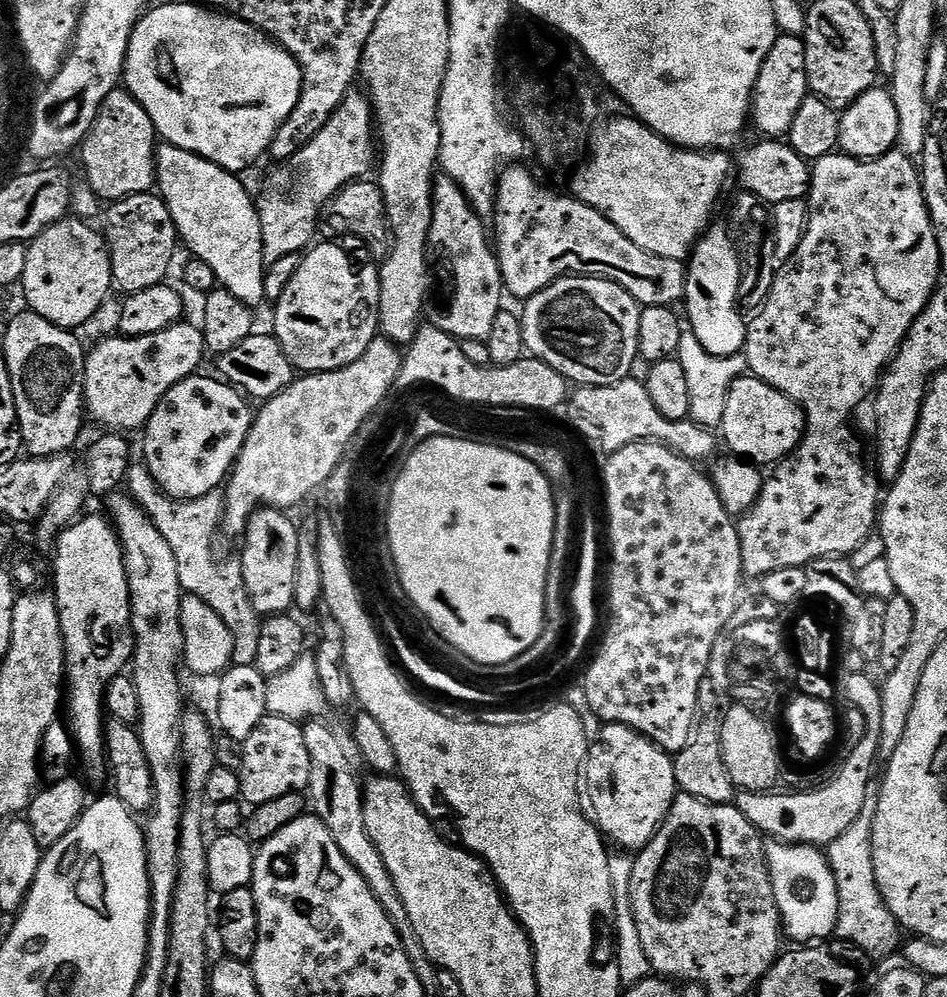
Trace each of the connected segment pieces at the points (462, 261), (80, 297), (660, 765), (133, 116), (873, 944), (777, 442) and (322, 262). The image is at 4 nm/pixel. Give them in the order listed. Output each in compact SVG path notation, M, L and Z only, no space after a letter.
M441 175L432 186L432 225L428 235L431 259L444 264L444 276L452 287L452 305L445 316L434 320L435 327L455 336L461 342L487 341L490 326L502 310L500 299L505 299L504 279L500 273L500 260L496 257L490 234L484 230L481 217L472 209L472 203L450 179Z
M65 218L52 228L47 228L41 236L28 244L28 261L22 281L23 288L24 296L28 299L27 307L31 311L46 318L51 324L57 324L59 328L83 329L114 288L112 259L108 253L107 239L92 231L91 223L84 223L77 218Z
M604 724L597 731L591 741L588 757L584 759L582 769L582 780L586 788L588 784L586 804L596 827L613 845L616 843L620 847L617 849L639 850L646 847L652 840L653 834L660 829L667 818L668 811L671 810L678 795L672 761L673 757L669 753L663 752L653 740L646 739L643 734L635 732L633 728L627 728L621 724Z
M117 90L109 94L106 102L102 102L102 110L90 130L90 134L84 139L82 153L84 152L84 172L88 183L96 195L97 201L115 202L124 200L127 196L152 192L157 187L156 183L156 150L158 137L156 127L146 114L144 107L137 102L126 90Z
M873 782L866 786L866 798L862 802L862 810L858 810L858 818L834 838L832 844L827 845L828 868L832 871L832 880L836 883L836 932L841 941L847 942L862 949L865 957L888 956L892 951L899 949L902 944L902 929L897 924L894 914L886 906L882 894L878 890L876 881L876 856L872 853L872 831L874 830L874 818L880 801L880 784Z
M745 374L737 378L734 386L730 386L730 398L726 398L726 414L722 414L719 431L724 432L724 440L728 443L728 448L732 451L729 453L733 457L747 460L757 466L775 466L790 456L795 448L800 447L800 440L806 431L804 409L786 398L786 394L774 390L774 386L762 382L757 376Z
M320 244L309 247L303 253L298 270L294 274L294 278L290 278L290 286L286 286L286 294L282 294L282 298L275 301L276 308L276 329L274 335L278 343L284 348L284 353L290 358L293 368L304 374L314 372L333 372L342 366L350 366L350 362L354 362L358 358L362 358L362 354L370 346L372 340L377 339L380 332L380 269L374 263L372 264L355 264L352 256L344 248L339 248L336 244Z

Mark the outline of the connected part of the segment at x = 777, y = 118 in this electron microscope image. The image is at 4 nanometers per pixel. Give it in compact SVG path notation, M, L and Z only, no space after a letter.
M777 35L774 46L770 46L770 54L762 62L762 70L758 80L752 87L752 106L750 109L751 127L756 127L761 137L784 138L790 130L790 122L794 122L794 114L798 114L798 106L810 95L808 75L806 74L806 46L798 36Z

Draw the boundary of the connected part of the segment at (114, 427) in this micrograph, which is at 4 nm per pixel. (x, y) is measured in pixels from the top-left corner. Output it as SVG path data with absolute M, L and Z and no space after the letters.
M181 322L162 330L158 334L149 336L121 336L113 335L111 338L101 339L87 353L84 362L84 403L89 417L92 416L104 427L116 434L132 434L132 431L143 429L148 419L154 414L158 402L178 382L187 376L195 376L201 371L200 363L206 357L204 346L204 333L189 322Z

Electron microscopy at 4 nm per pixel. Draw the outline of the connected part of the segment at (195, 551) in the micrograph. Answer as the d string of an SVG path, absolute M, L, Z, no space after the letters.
M143 462L133 463L128 469L126 490L146 510L166 542L170 542L170 550L174 550L174 560L178 562L181 589L202 598L230 628L234 640L232 664L255 665L258 654L256 624L261 620L252 620L254 606L248 608L251 602L246 594L242 566L239 559L219 560L216 557L216 535L221 535L224 523L225 493L217 490L197 500L176 500L161 490Z

